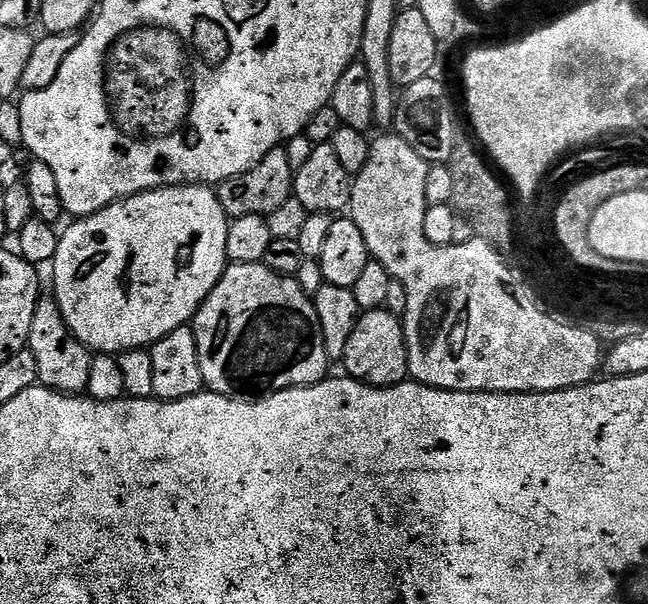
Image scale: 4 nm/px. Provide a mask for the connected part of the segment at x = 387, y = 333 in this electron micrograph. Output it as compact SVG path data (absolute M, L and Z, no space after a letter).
M387 310L364 312L354 326L354 334L350 334L350 342L346 342L342 367L351 379L372 388L392 388L405 383L409 379L408 347L401 317Z

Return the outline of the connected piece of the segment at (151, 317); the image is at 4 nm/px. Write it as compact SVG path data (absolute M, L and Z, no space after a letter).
M179 184L169 188L155 188L149 192L139 192L137 196L108 204L94 214L73 219L71 223L72 225L65 232L59 233L58 250L50 265L52 284L56 287L54 299L57 306L62 310L62 318L68 329L72 331L75 340L82 342L96 354L119 354L135 348L148 350L151 349L153 344L158 343L162 338L166 338L166 334L170 334L170 330L178 330L191 325L192 321L196 319L202 302L206 302L210 290L214 290L214 286L218 286L225 268L230 263L226 254L226 234L228 233L230 218L222 210L215 191L202 184Z

